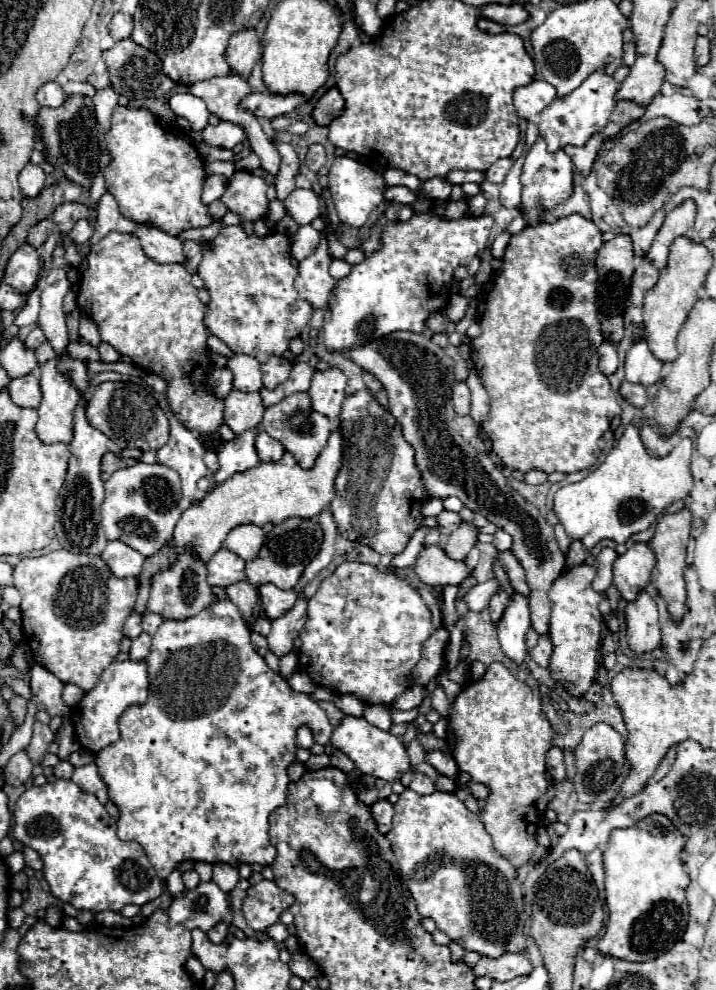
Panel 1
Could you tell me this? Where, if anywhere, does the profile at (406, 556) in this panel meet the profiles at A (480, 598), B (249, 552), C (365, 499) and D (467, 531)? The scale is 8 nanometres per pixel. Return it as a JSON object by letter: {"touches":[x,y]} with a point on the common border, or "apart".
{"A":"apart","B":"apart","C":{"touches":[408,541]},"D":"apart"}

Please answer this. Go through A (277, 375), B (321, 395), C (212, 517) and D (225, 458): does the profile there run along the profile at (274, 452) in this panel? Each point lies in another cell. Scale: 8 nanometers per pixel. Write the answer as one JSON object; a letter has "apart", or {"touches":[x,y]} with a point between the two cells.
{"A":"apart","B":"apart","C":{"touches":[273,461]},"D":{"touches":[255,447]}}

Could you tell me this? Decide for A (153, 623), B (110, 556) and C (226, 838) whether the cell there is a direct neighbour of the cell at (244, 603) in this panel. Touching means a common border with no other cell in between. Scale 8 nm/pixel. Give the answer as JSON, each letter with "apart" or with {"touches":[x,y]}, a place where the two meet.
{"A":"apart","B":"apart","C":{"touches":[238,611]}}

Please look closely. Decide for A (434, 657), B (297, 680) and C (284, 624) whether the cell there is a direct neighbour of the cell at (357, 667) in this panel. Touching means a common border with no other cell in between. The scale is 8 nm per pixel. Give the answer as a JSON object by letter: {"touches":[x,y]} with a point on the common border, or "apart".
{"A":{"touches":[420,657]},"B":{"touches":[307,674]},"C":{"touches":[305,619]}}

